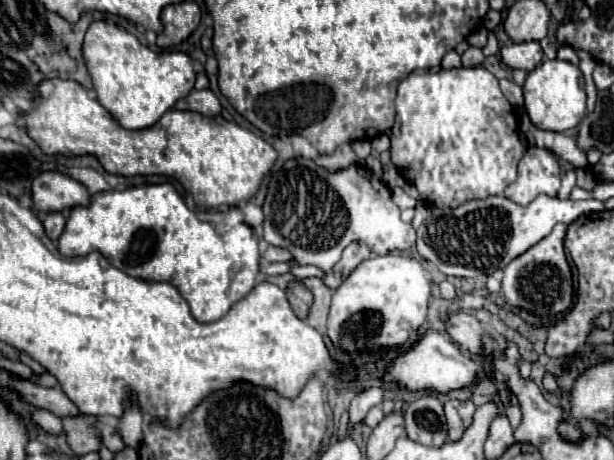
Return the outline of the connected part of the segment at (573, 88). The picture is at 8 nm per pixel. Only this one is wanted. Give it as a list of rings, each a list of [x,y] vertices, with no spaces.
[[[545,60],[535,70],[529,72],[525,84],[525,110],[531,118],[531,122],[539,130],[553,130],[553,132],[565,132],[579,126],[579,122],[585,118],[585,102],[587,94],[581,82],[581,70],[565,60]]]

